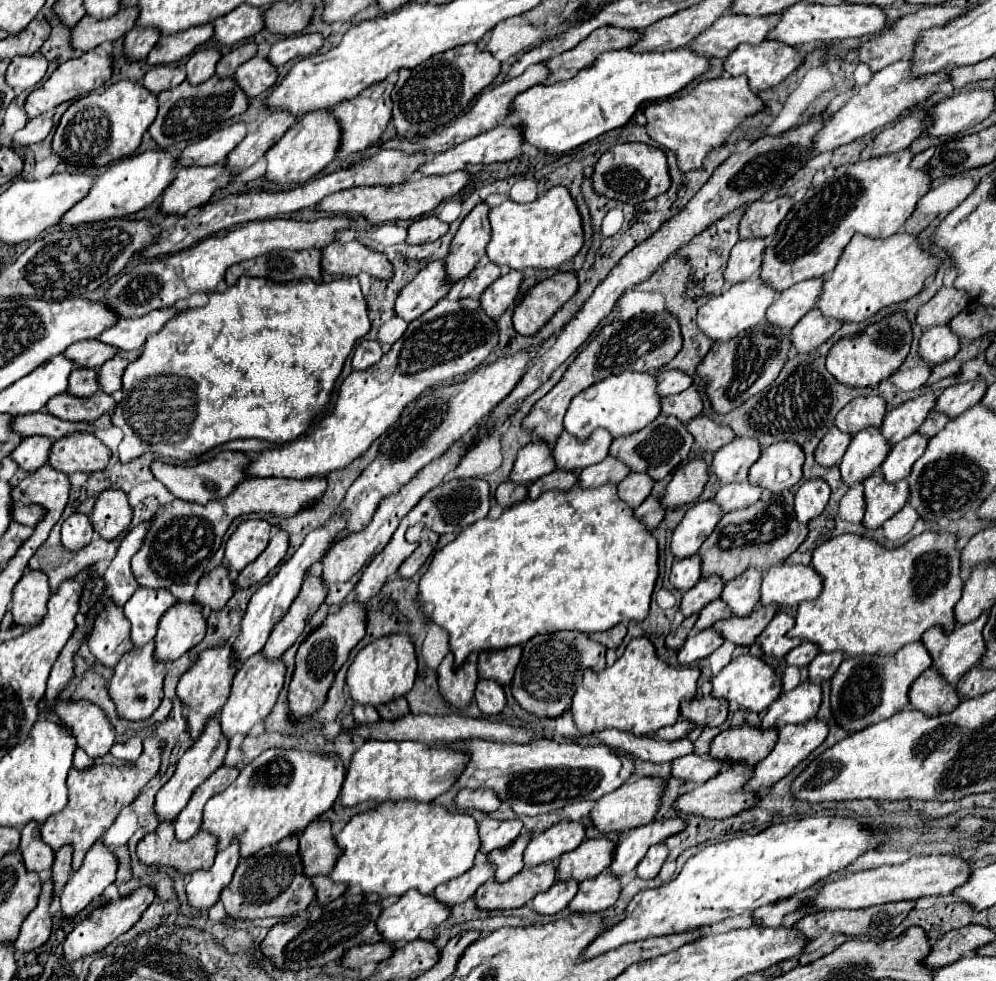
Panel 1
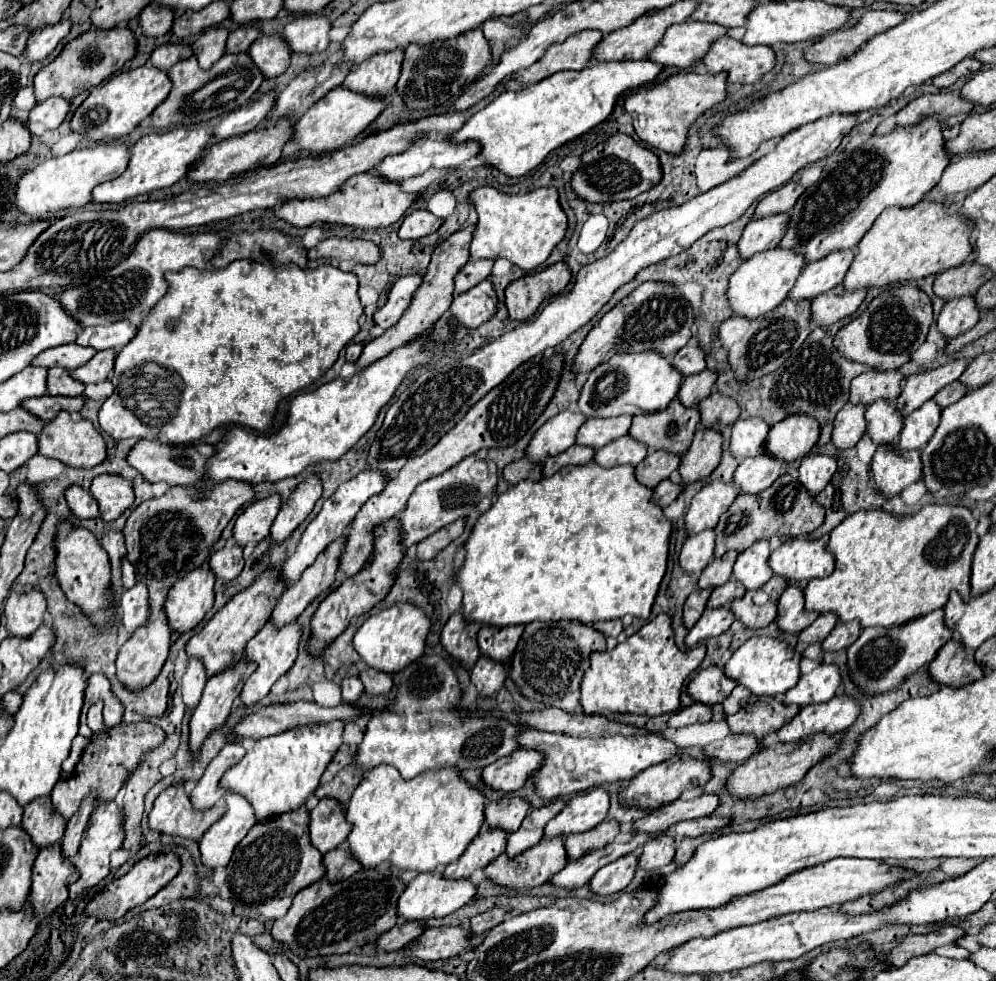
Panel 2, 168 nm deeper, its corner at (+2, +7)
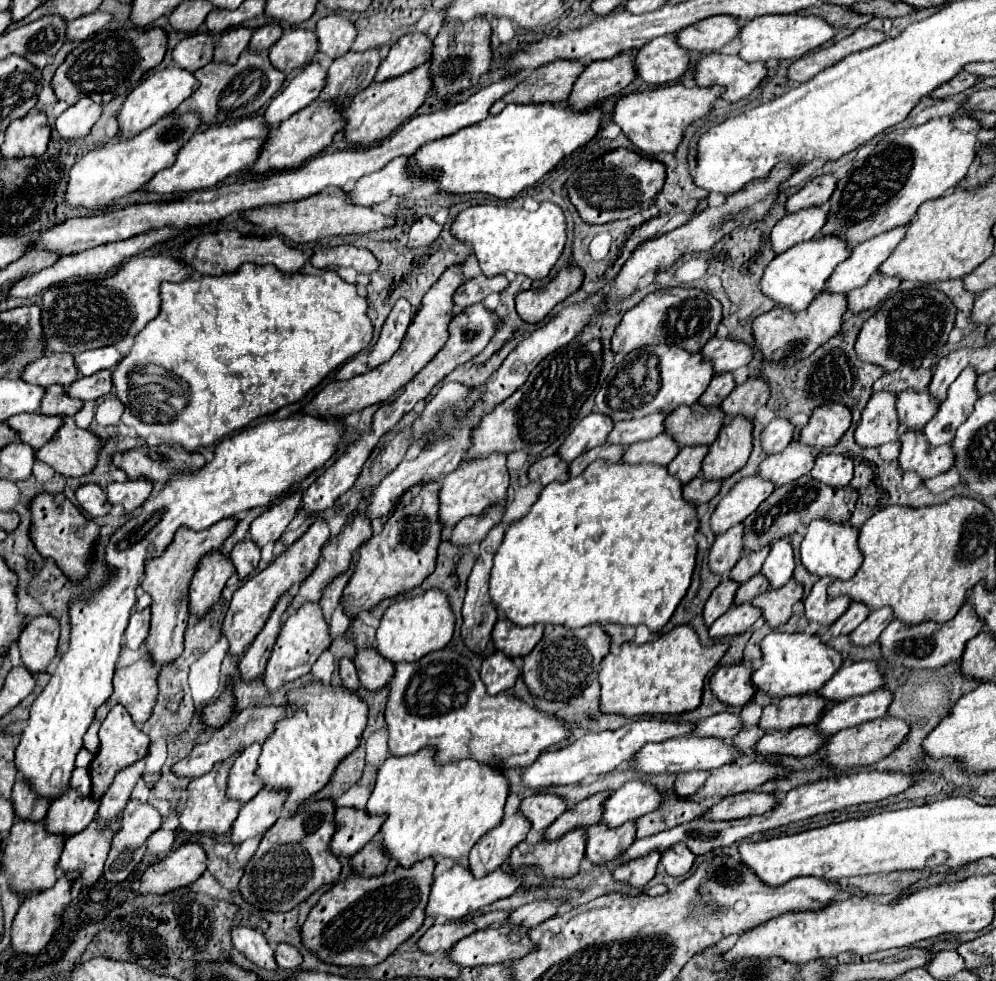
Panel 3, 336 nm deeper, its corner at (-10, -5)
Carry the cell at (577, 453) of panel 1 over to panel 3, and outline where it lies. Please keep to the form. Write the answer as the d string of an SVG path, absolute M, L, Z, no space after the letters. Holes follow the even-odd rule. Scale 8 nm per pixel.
M656 412L652 416L644 416L644 418L638 418L638 420L616 422L612 434L608 436L608 442L630 446L634 442L654 438L660 432L664 432L664 418L666 418L666 412Z

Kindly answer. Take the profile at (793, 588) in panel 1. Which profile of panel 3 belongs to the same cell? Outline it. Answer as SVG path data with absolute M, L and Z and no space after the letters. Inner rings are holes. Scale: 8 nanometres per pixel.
M826 518L812 520L800 546L800 560L808 572L820 578L830 576L834 580L836 578L846 580L848 576L854 576L864 560L864 554L860 552L860 546L858 546L858 530L850 524L838 524Z

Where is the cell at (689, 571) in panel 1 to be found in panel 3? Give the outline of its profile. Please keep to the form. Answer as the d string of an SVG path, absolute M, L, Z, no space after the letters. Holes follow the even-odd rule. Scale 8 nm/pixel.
M736 524L732 530L716 536L716 542L710 550L710 570L714 574L728 574L742 554L742 536L744 524Z

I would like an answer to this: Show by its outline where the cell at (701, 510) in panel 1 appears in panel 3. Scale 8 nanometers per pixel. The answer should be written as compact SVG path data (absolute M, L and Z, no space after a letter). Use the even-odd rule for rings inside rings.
M746 476L742 478L718 504L712 514L712 530L714 534L722 534L728 528L740 524L746 516L750 516L770 494L774 492L774 484L764 480L762 476Z

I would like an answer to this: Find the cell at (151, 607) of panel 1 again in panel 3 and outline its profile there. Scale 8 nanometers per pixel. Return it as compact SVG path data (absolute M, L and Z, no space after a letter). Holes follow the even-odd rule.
M146 608L144 612L134 612L124 634L124 648L138 650L140 644L144 644L148 630L150 630L150 608Z

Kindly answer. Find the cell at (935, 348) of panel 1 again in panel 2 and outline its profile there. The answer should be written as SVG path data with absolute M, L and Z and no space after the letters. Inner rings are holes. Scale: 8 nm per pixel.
M956 298L942 306L940 316L936 320L938 332L952 340L964 332L968 332L980 320L980 312L974 304L974 298Z

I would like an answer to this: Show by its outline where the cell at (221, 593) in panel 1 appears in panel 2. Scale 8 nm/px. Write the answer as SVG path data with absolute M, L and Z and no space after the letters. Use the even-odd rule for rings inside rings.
M226 544L222 550L212 554L208 564L210 564L216 578L220 578L224 582L230 582L230 580L238 578L242 568L244 568L242 548L238 544Z

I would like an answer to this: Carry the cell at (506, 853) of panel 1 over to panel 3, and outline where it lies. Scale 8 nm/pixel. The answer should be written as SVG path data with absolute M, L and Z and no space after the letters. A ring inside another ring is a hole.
M604 790L604 792L598 792L598 794L584 798L576 806L570 806L554 824L548 826L546 836L556 838L572 828L588 828L588 826L600 822L602 812L604 812L604 802L608 796L610 796L610 790Z

